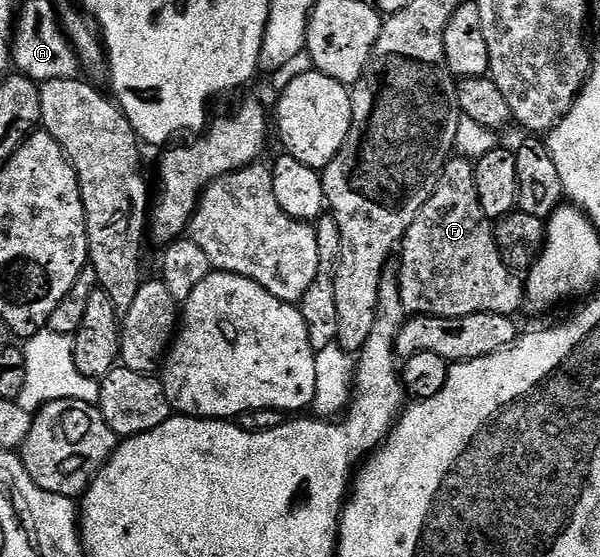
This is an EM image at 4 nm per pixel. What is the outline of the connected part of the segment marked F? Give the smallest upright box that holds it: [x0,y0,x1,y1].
[397,159,525,319]

